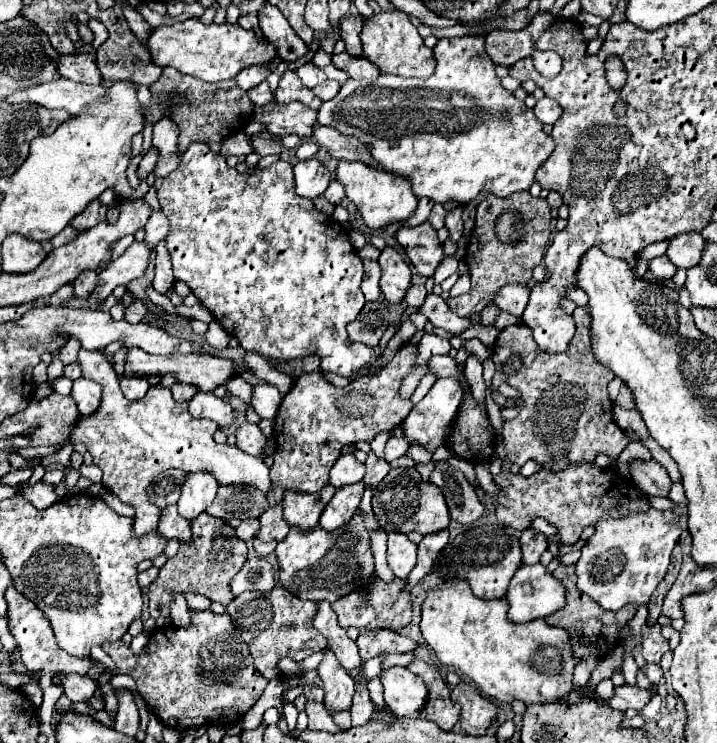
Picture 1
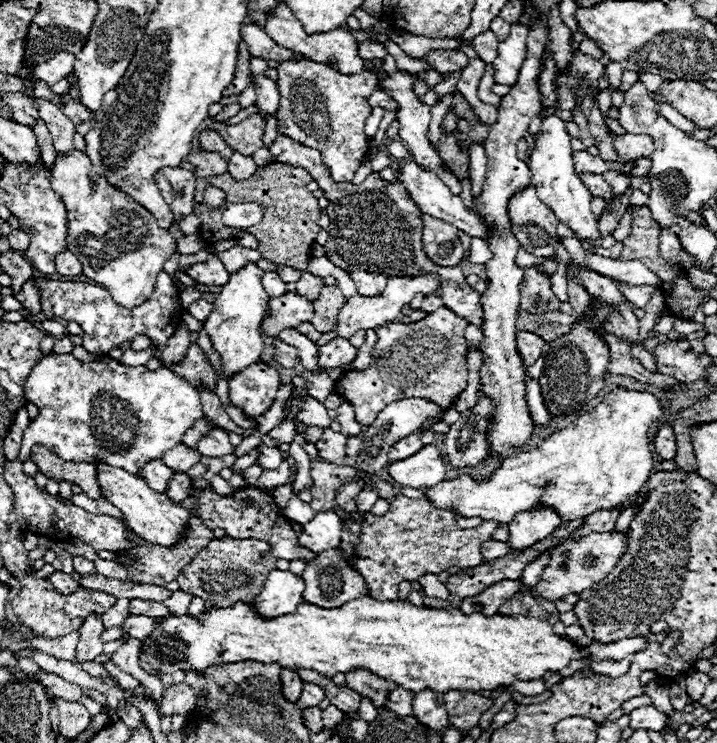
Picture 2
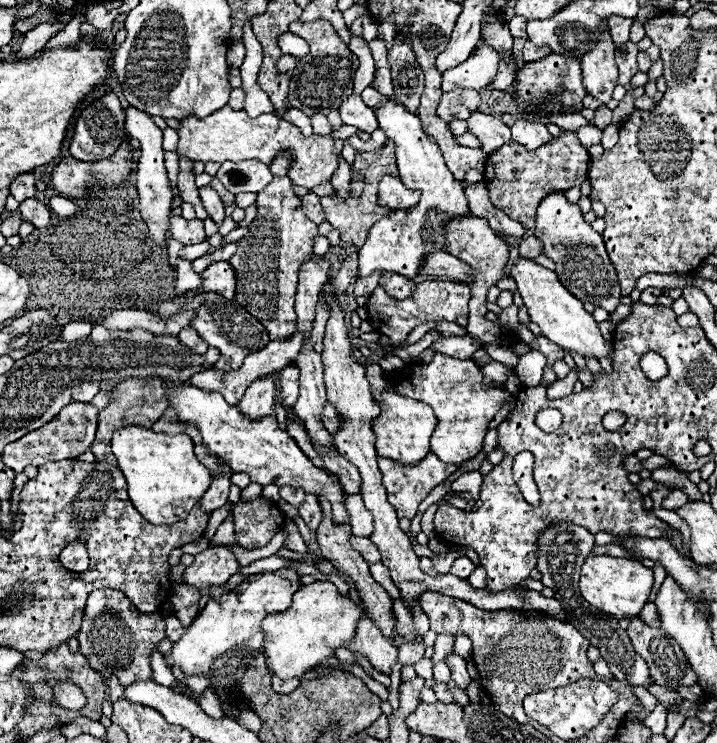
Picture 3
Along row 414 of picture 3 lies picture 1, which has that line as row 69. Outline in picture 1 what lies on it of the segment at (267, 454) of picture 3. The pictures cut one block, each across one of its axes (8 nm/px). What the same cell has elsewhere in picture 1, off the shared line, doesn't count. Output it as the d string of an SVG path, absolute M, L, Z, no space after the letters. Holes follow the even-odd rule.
M196 18L172 26L160 26L148 40L152 62L158 66L172 66L182 74L196 76L204 82L220 82L234 78L248 66L268 66L278 58L276 48L268 40L260 40L254 30L244 30L240 24L202 24Z

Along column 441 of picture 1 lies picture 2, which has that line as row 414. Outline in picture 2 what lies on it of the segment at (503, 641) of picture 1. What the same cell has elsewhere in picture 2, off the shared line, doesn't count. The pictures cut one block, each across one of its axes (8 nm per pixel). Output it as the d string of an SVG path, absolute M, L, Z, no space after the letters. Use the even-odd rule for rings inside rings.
M616 388L604 398L604 402L600 402L588 414L580 416L574 424L554 432L536 450L518 452L514 456L504 458L500 468L492 474L488 482L474 482L468 474L462 474L458 480L446 480L436 484L434 488L428 488L426 498L436 508L448 510L450 506L454 506L464 516L480 516L484 520L496 520L496 522L510 522L516 512L532 508L538 500L546 506L556 508L558 514L562 516L562 522L586 518L588 514L594 514L598 510L612 510L620 506L622 510L626 510L636 502L640 490L644 488L644 484L652 474L654 460L650 450L652 448L650 426L660 416L662 416L662 406L656 396L648 392ZM546 482L550 482L550 486L542 488L542 484Z

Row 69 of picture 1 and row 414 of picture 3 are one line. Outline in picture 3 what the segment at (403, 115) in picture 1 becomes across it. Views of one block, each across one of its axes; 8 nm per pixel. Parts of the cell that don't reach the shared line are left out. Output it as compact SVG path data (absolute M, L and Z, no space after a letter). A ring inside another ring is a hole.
M434 354L430 364L414 364L398 374L388 374L370 360L366 360L364 366L374 400L382 402L382 390L392 386L396 392L434 408L438 424L432 434L432 452L436 452L436 456L446 464L460 464L462 460L474 458L482 450L482 440L488 432L490 420L498 412L498 406L510 396L504 388L484 388L482 372L472 360L458 360L444 354Z

